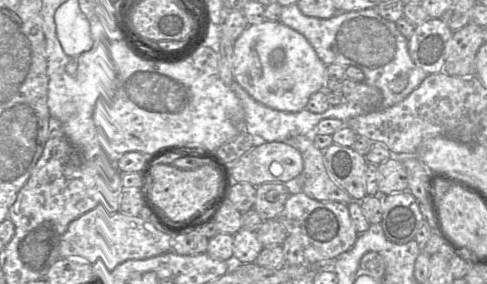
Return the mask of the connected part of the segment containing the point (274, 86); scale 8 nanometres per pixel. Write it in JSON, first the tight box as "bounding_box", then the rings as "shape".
{"bounding_box":[232,21,327,112],"shape":[[[279,21],[250,24],[242,32],[233,46],[232,73],[253,99],[283,112],[305,109],[309,98],[327,81],[327,67],[309,41]]]}

